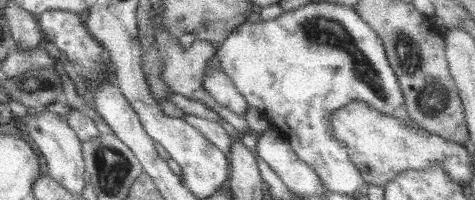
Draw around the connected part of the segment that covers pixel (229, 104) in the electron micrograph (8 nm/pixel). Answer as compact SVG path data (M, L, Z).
M225 70L214 72L205 78L205 86L208 92L230 112L236 112L240 117L246 117L250 104L240 92L238 86L232 82L232 78Z

